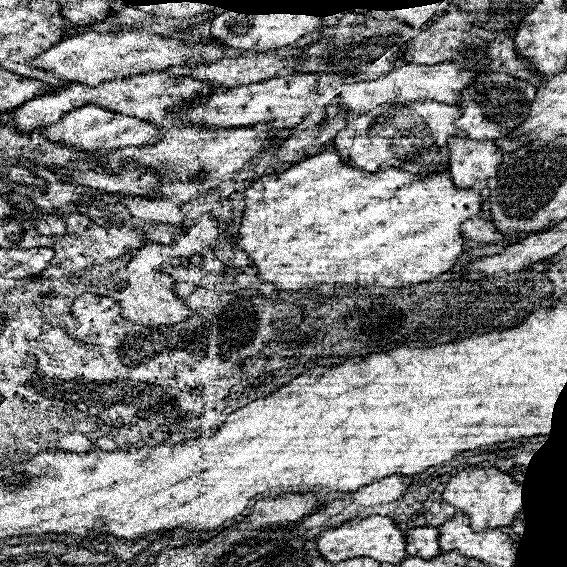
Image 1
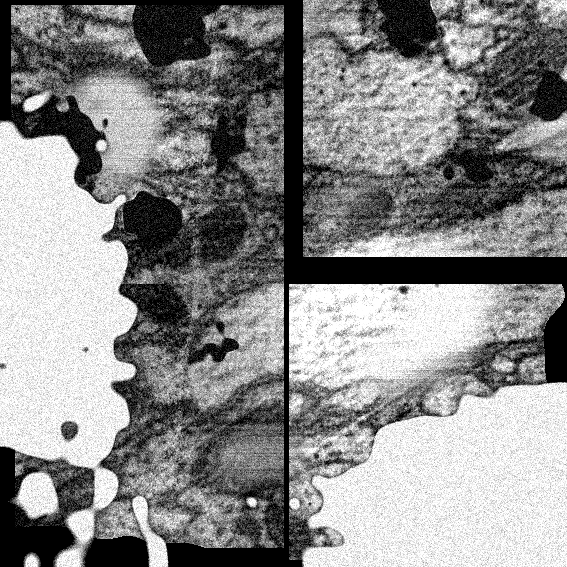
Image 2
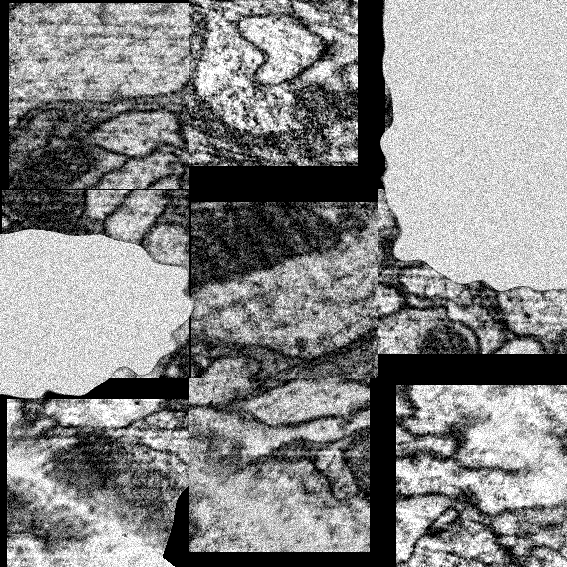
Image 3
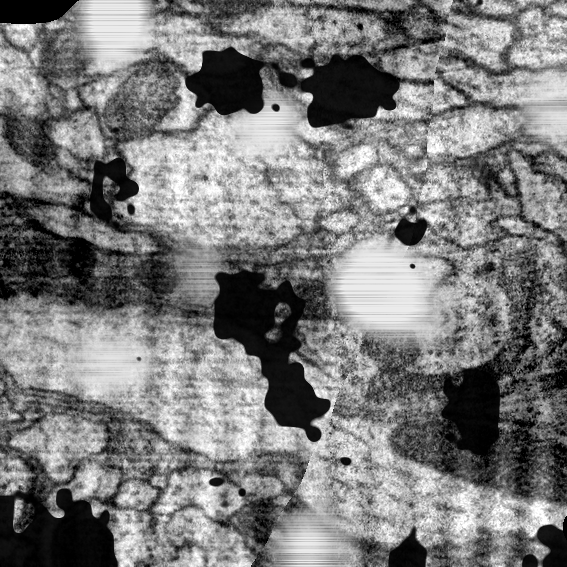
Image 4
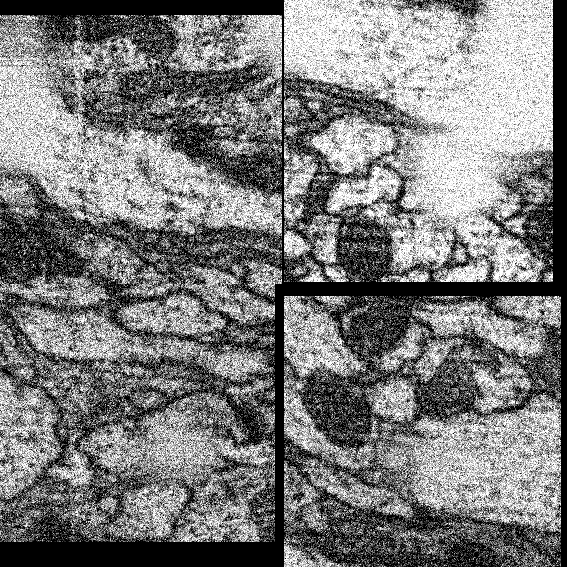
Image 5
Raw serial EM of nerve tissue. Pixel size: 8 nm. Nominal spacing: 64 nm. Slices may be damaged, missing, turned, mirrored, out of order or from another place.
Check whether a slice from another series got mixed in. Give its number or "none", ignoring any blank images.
none

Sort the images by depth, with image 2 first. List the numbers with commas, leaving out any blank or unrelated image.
2, 1, 5, 4, 3

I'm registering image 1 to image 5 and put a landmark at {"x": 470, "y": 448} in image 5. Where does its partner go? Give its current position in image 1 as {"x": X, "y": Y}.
{"x": 393, "y": 211}

